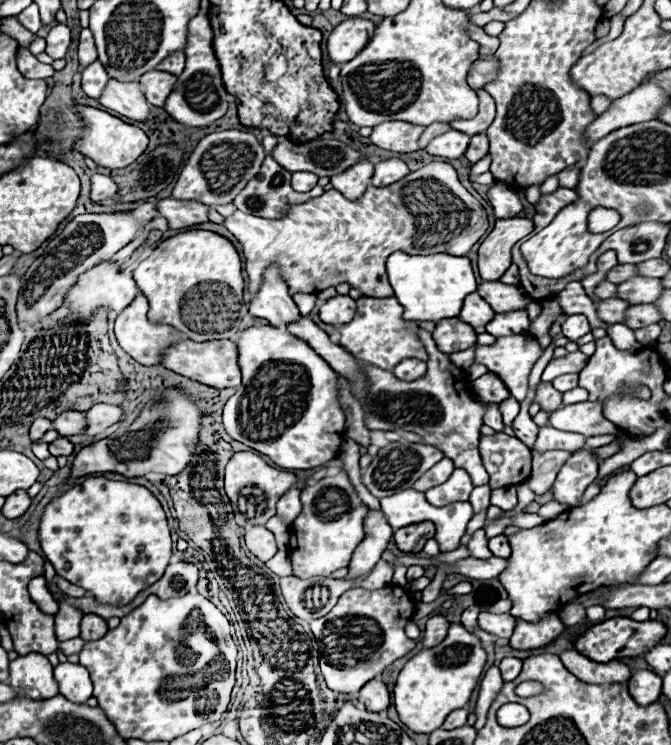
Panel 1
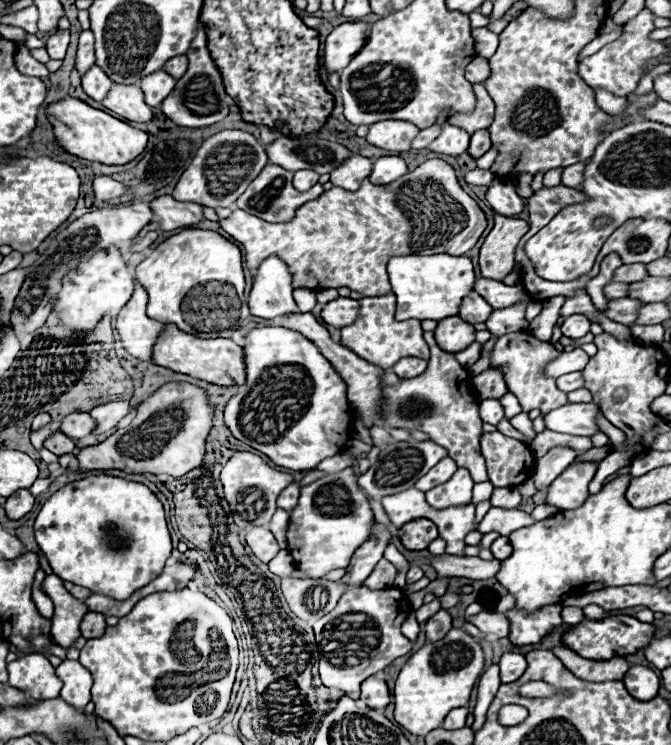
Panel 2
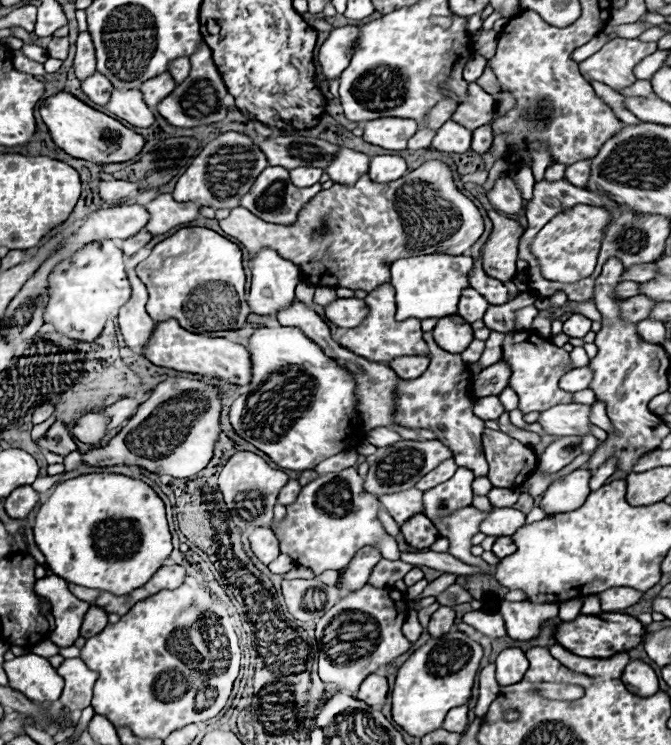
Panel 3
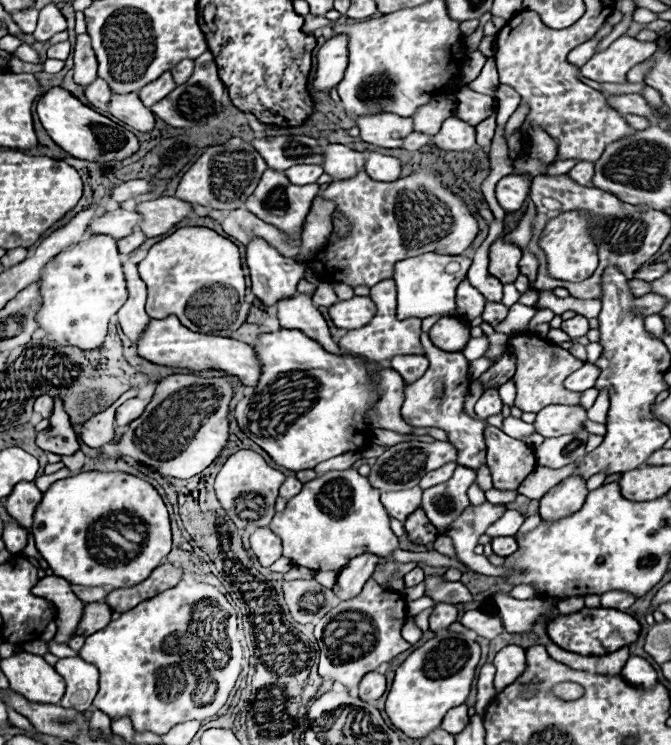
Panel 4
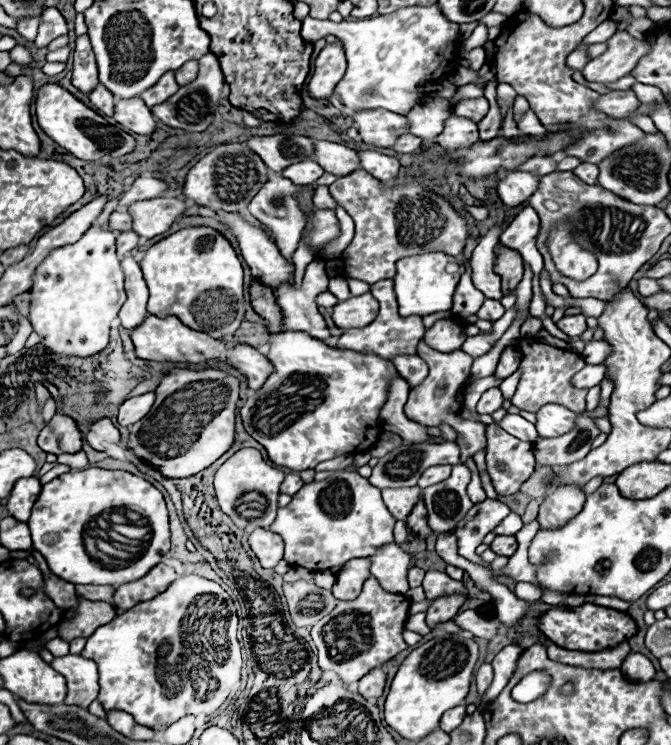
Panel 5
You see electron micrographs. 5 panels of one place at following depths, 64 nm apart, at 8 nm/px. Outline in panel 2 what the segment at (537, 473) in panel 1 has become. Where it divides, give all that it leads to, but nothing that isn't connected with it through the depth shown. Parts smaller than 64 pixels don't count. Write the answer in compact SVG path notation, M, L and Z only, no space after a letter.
M554 446L548 450L548 454L544 454L542 458L536 460L534 464L534 474L532 480L536 484L536 488L546 488L550 486L550 482L554 478L558 478L578 456L576 450L566 448L566 446Z

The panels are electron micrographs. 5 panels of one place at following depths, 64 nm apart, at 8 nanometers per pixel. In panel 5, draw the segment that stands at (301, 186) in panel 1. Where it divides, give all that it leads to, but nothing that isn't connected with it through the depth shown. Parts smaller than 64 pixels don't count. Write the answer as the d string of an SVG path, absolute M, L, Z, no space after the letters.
M306 158L306 160L302 160L302 162L296 162L296 164L288 166L288 168L282 172L284 178L290 178L290 180L292 180L294 184L298 184L298 186L314 184L322 174L324 174L324 170L322 170L314 160L310 160L310 158Z

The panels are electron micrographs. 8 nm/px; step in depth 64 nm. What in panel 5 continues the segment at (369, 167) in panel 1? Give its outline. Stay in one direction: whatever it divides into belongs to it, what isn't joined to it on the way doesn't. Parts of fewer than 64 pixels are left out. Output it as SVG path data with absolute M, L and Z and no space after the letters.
M328 140L314 142L314 160L326 172L332 172L336 176L350 174L350 170L360 168L360 158L356 150L338 142L328 142Z

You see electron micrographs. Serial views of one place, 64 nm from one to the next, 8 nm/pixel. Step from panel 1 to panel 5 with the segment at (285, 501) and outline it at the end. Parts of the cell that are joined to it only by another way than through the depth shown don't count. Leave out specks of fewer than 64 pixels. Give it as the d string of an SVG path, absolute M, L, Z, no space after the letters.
M290 472L290 474L286 474L280 490L282 490L282 494L296 494L302 486L304 486L304 482L302 482L300 474L298 472Z

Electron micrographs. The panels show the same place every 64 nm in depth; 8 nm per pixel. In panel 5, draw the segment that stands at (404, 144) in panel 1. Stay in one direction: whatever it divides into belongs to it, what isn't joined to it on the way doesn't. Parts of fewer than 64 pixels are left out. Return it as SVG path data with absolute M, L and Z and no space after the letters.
M358 110L352 118L366 144L388 148L400 134L406 134L406 116L390 110Z

